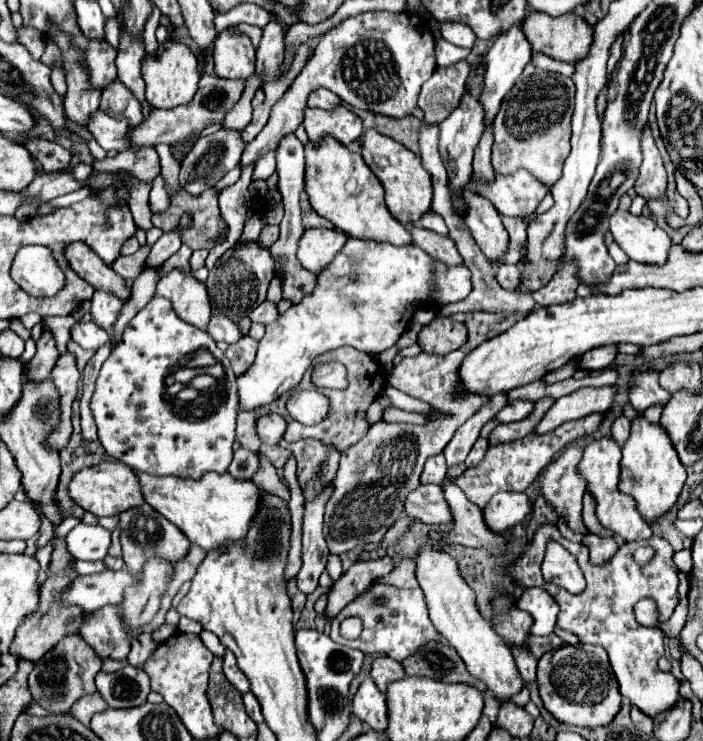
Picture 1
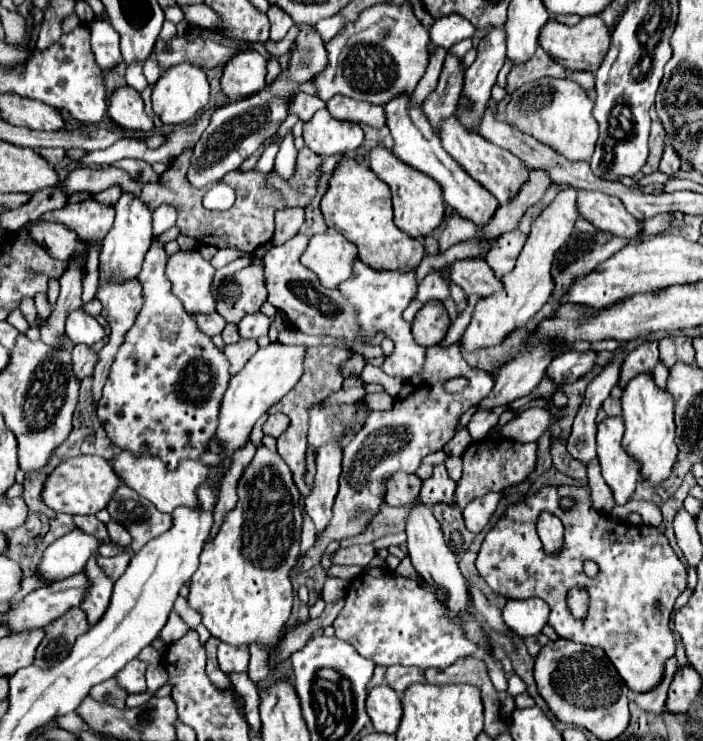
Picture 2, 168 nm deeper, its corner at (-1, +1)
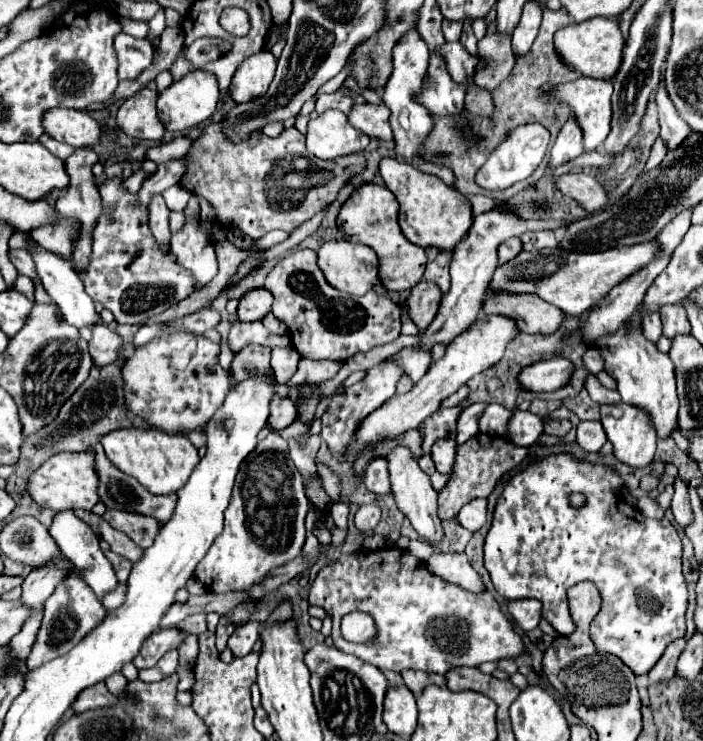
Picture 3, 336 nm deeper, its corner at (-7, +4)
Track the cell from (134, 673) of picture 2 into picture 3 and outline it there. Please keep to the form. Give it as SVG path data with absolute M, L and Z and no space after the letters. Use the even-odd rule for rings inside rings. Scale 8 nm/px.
M170 627L170 629L160 629L156 631L156 635L150 635L144 641L144 647L140 649L140 655L136 655L136 659L132 661L138 669L146 669L146 667L154 667L158 663L158 659L168 653L170 649L178 649L178 645L186 639L186 633Z

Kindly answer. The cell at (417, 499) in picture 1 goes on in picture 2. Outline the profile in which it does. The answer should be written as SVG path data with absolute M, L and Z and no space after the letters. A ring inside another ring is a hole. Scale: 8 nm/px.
M394 474L388 482L388 492L386 492L386 504L388 506L412 506L420 494L422 480L418 476L410 474Z

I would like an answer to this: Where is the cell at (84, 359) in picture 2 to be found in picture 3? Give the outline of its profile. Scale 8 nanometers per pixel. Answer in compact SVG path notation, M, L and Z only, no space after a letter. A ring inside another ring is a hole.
M96 323L98 327L92 329L92 341L90 341L90 355L96 365L110 365L118 359L118 351L122 347L122 337L108 329L106 323Z

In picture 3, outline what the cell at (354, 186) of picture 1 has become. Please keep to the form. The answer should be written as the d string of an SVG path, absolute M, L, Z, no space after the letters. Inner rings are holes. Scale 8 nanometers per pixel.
M376 183L362 185L344 203L338 215L338 227L344 231L348 241L368 245L380 259L380 281L390 291L408 291L420 283L426 269L426 253L422 247L408 243L398 225L398 201L394 195Z

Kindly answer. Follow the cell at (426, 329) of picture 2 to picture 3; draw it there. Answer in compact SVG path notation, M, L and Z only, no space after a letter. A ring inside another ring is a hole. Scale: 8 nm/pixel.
M420 281L416 287L412 287L410 297L406 299L408 317L416 323L420 331L424 331L424 327L428 327L428 323L432 323L432 319L436 317L440 299L442 291L438 289L436 283Z

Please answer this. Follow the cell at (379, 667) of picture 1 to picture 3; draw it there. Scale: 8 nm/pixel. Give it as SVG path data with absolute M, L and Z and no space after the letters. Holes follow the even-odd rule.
M408 669L408 671L402 671L402 679L404 679L404 683L406 683L406 687L418 697L428 685L440 685L440 687L444 687L446 685L446 677L444 675L428 675L428 673L424 673L424 671L412 671L412 669Z

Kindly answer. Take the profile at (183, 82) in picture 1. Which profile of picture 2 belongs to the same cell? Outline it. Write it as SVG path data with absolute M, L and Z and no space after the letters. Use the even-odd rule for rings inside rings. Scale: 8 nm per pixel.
M182 62L182 66L170 66L170 70L164 70L158 78L156 84L152 84L152 108L154 114L168 126L178 126L184 124L192 118L196 118L208 104L208 80L198 66L190 66L190 62Z

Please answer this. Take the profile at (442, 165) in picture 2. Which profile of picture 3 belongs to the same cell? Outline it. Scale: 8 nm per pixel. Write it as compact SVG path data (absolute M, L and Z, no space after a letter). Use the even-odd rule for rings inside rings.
M410 29L402 35L402 39L392 49L392 59L394 59L394 71L384 87L384 103L392 111L390 125L392 125L394 139L396 139L396 155L412 161L414 155L418 155L418 157L422 155L422 143L430 135L430 129L434 129L430 111L412 99L412 95L414 95L414 91L418 91L424 71L428 67L428 47L418 29Z

